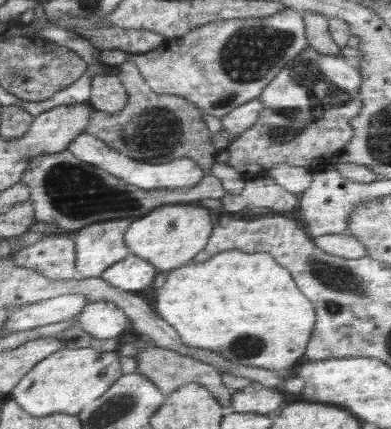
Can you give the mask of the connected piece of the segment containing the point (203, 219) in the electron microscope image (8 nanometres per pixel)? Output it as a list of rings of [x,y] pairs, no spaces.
[[[197,203],[161,206],[131,222],[123,239],[131,254],[153,263],[158,272],[171,271],[189,263],[205,248],[212,236],[214,215],[217,213]]]

